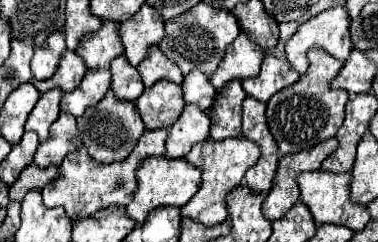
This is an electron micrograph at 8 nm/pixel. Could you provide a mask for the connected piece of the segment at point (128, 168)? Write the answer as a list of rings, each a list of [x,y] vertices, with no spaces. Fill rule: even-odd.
[[[164,128],[146,130],[142,134],[138,146],[134,148],[134,152],[124,162],[114,162],[114,164],[100,164],[100,162],[92,160],[84,146],[78,148],[76,152],[70,152],[70,156],[66,156],[60,166],[60,178],[42,190],[44,204],[48,208],[62,206],[68,212],[70,220],[74,220],[74,222],[88,218],[94,212],[108,208],[108,206],[126,206],[134,198],[134,192],[136,192],[138,164],[142,164],[142,160],[150,154],[164,154],[166,138],[168,138],[168,130],[164,130]],[[118,182],[124,182],[124,184],[118,186]]]

